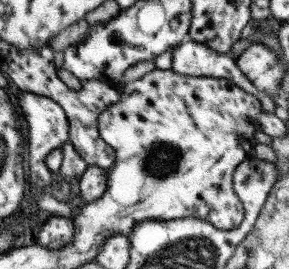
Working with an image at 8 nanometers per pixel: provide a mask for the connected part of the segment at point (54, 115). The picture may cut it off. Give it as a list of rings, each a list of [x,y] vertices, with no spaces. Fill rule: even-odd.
[[[21,91],[18,96],[17,104],[21,111],[21,117],[27,126],[26,149],[29,151],[29,174],[27,178],[31,189],[31,198],[36,204],[36,196],[43,190],[48,190],[50,182],[55,179],[53,172],[45,168],[43,158],[49,154],[50,150],[60,148],[61,144],[68,140],[68,121],[65,112],[50,98],[38,95],[33,92]]]

